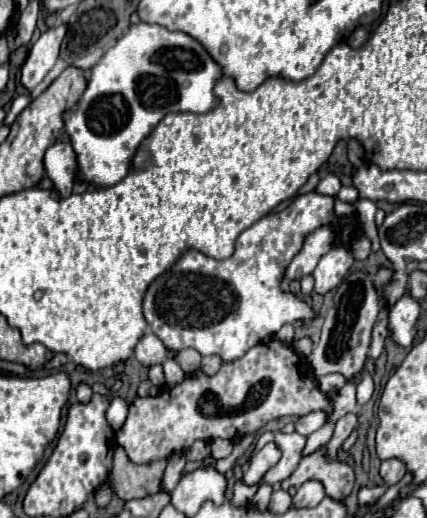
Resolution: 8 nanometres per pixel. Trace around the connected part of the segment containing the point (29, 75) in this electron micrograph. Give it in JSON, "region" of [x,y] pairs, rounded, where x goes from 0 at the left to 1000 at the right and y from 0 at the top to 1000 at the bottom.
{"region":[[[126,48],[112,60],[103,60],[84,83],[70,87],[66,110],[47,133],[47,160],[66,176],[75,176],[126,129],[150,68],[155,68],[155,48]]]}

